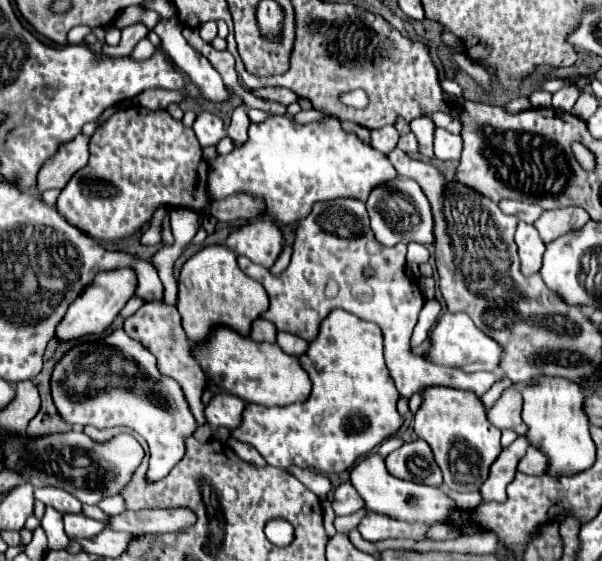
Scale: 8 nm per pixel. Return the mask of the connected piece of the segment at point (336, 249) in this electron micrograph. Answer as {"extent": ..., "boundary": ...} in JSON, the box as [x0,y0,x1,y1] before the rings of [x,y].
{"extent":[238,199,504,397],"boundary":[[[334,199],[316,203],[312,213],[298,221],[292,249],[290,265],[278,277],[250,259],[238,257],[240,269],[266,289],[270,309],[262,313],[262,317],[272,321],[278,331],[288,331],[306,341],[314,341],[322,319],[332,309],[346,309],[360,319],[380,325],[384,333],[384,351],[390,355],[390,375],[398,393],[404,397],[412,397],[412,393],[430,385],[446,385],[482,397],[496,379],[504,377],[502,373],[468,375],[460,369],[432,365],[424,357],[410,353],[410,335],[424,305],[424,297],[418,285],[406,277],[406,243],[384,249],[374,239],[374,233],[368,227],[366,207],[360,201]]]}

